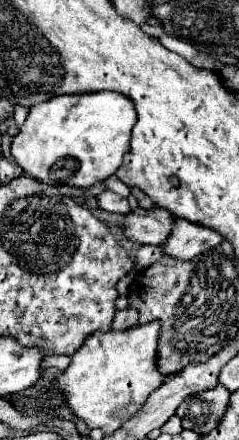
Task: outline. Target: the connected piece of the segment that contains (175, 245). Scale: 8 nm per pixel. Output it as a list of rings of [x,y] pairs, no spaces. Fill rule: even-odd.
[[[177,220],[173,224],[173,230],[171,230],[167,242],[161,244],[161,248],[171,258],[191,260],[197,254],[201,254],[221,242],[223,242],[223,238],[217,232],[191,224],[187,220]]]

